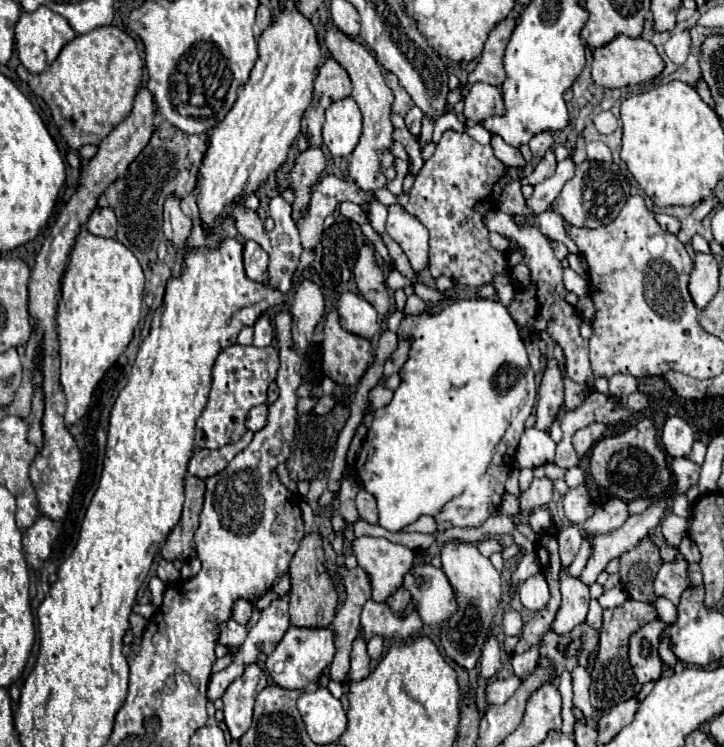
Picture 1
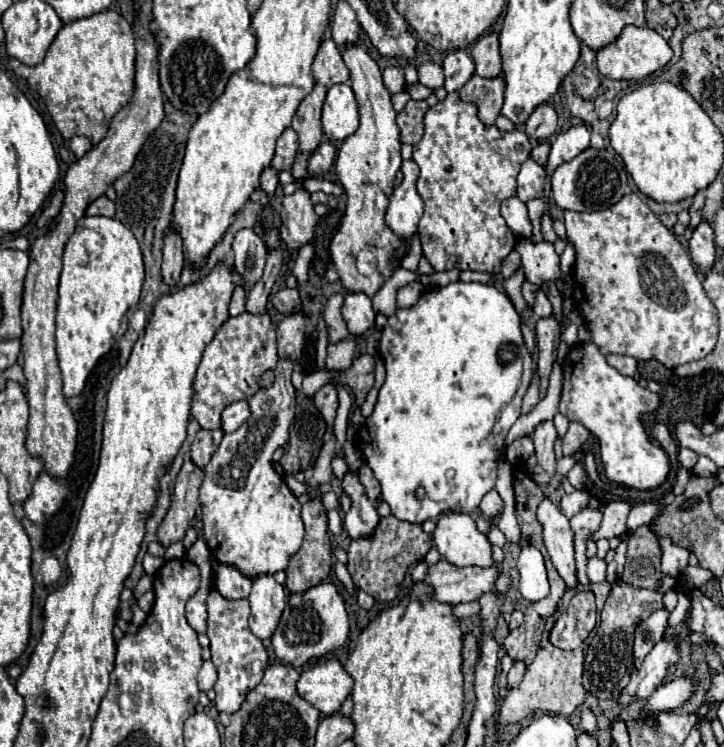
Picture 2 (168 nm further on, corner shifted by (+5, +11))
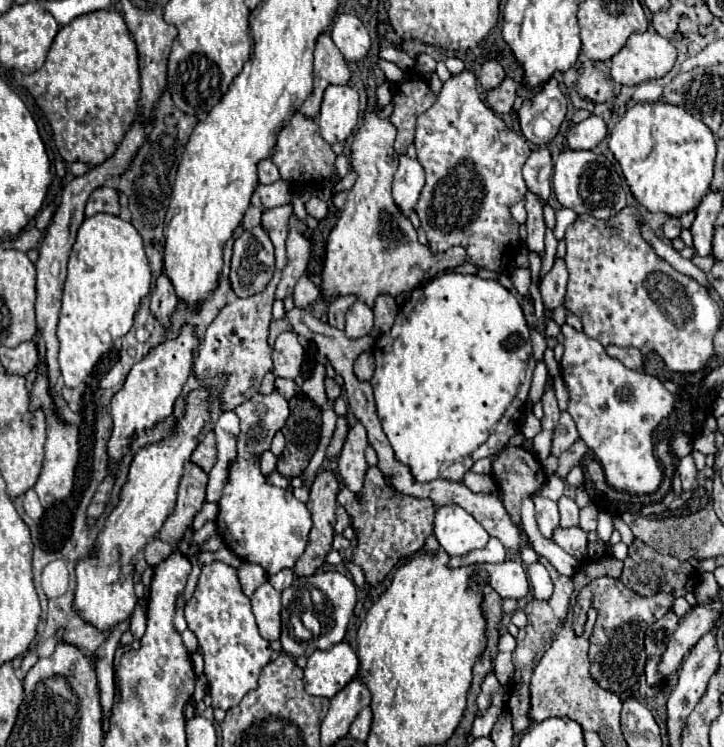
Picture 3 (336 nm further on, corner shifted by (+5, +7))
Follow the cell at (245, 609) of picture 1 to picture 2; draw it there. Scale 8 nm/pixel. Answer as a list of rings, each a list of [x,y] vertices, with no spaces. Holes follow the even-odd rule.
[[[219,565],[213,573],[213,583],[227,599],[243,599],[251,593],[251,579],[231,565]]]

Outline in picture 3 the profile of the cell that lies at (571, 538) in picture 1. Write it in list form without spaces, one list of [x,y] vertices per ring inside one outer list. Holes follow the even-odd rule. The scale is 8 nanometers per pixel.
[[[535,497],[535,513],[537,513],[537,525],[545,539],[553,537],[553,531],[559,527],[559,509],[557,503],[545,497]]]

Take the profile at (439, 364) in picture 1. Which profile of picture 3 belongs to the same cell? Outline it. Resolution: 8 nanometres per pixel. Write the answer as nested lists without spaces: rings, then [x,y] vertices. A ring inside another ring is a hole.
[[[445,273],[427,285],[413,289],[411,297],[397,313],[395,325],[391,327],[391,339],[393,343],[385,353],[375,353],[377,367],[371,385],[375,391],[377,415],[395,451],[395,459],[407,465],[413,479],[419,483],[433,479],[461,483],[463,475],[471,471],[475,461],[483,459],[483,455],[497,455],[497,451],[481,451],[485,441],[495,439],[493,443],[497,445],[493,447],[503,449],[519,427],[517,419],[521,417],[525,399],[521,397],[515,401],[515,397],[519,395],[519,385],[525,377],[525,363],[529,365],[527,359],[531,355],[529,329],[521,305],[517,297],[497,281],[479,279],[477,275]],[[513,403],[517,411],[509,417],[505,413]]]

